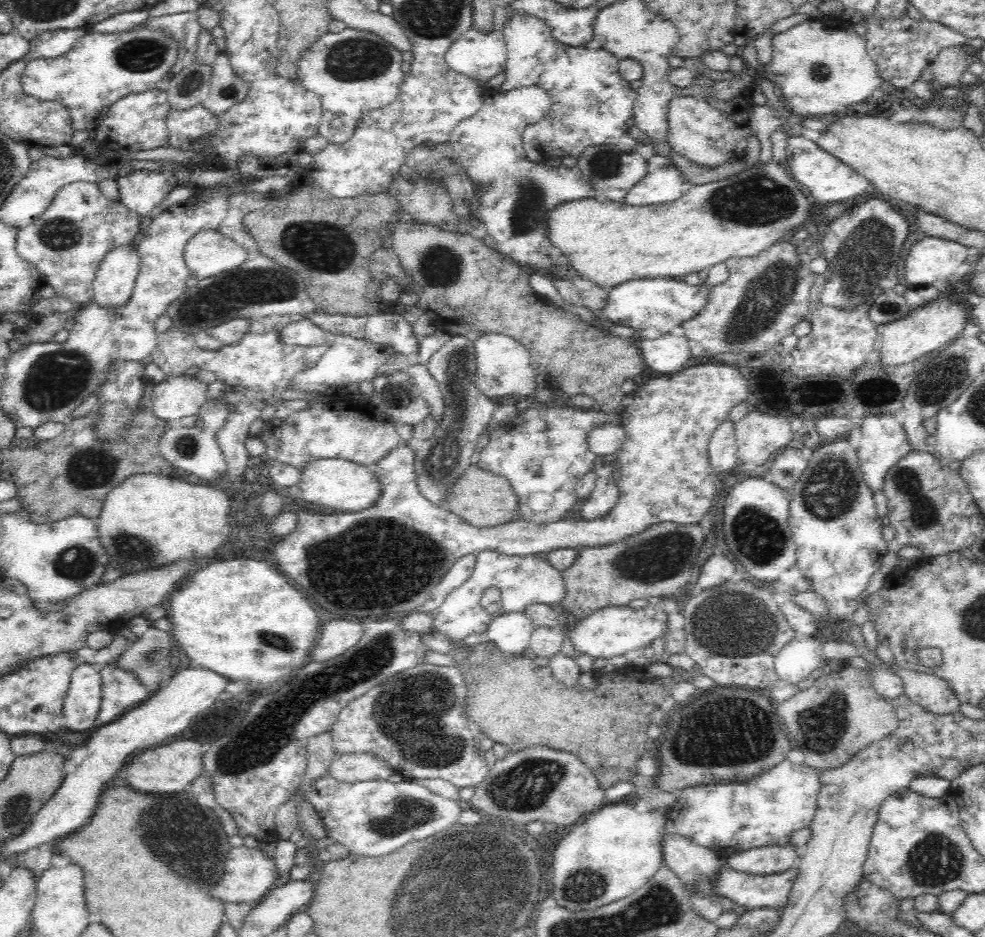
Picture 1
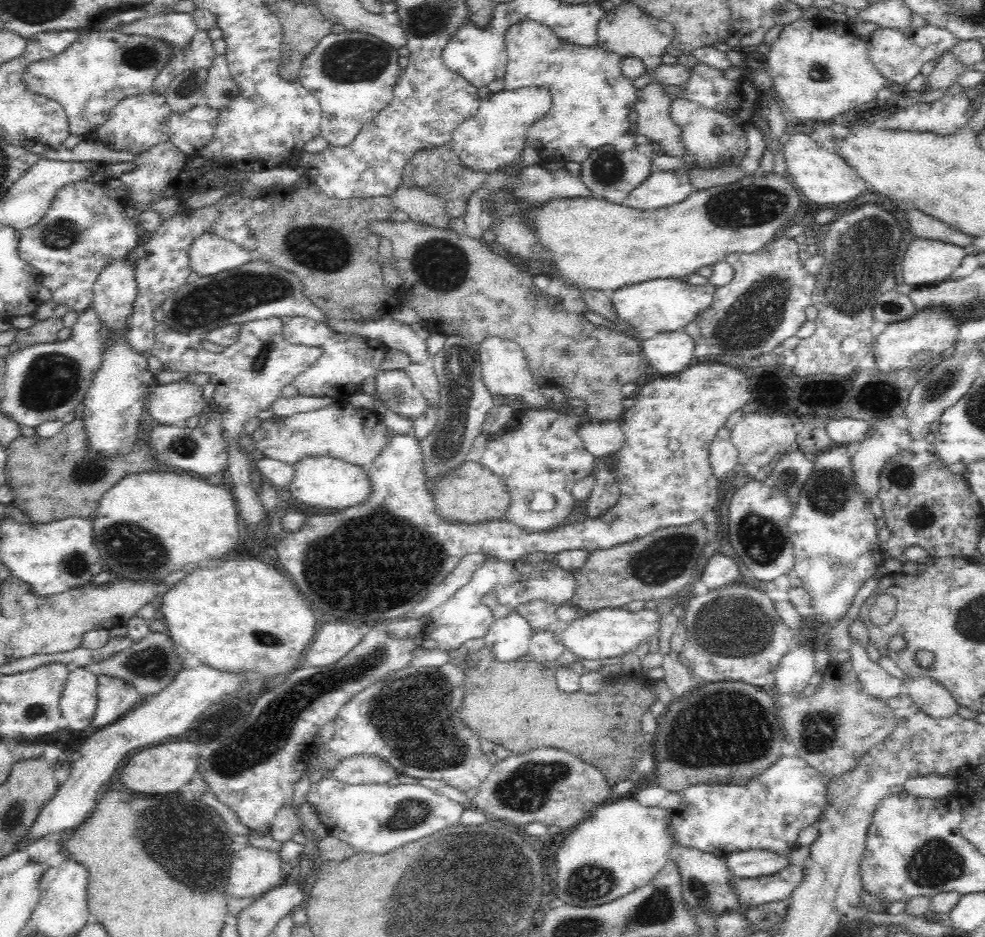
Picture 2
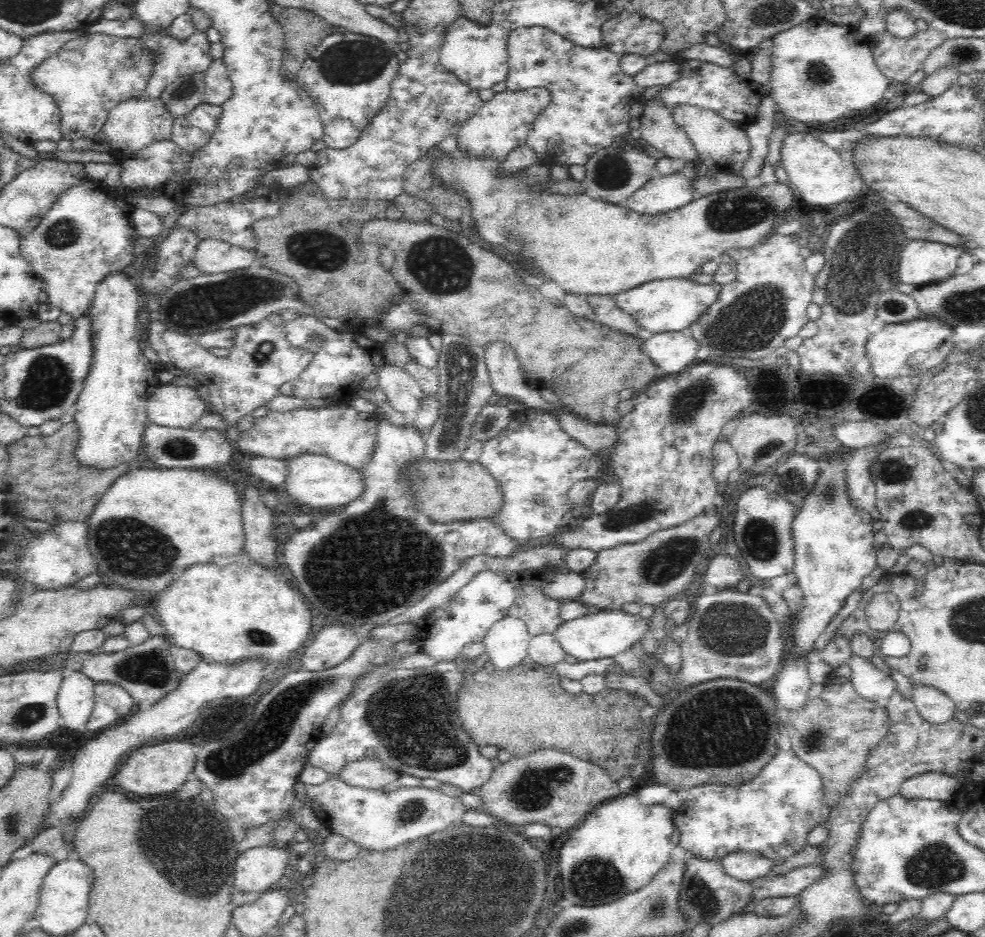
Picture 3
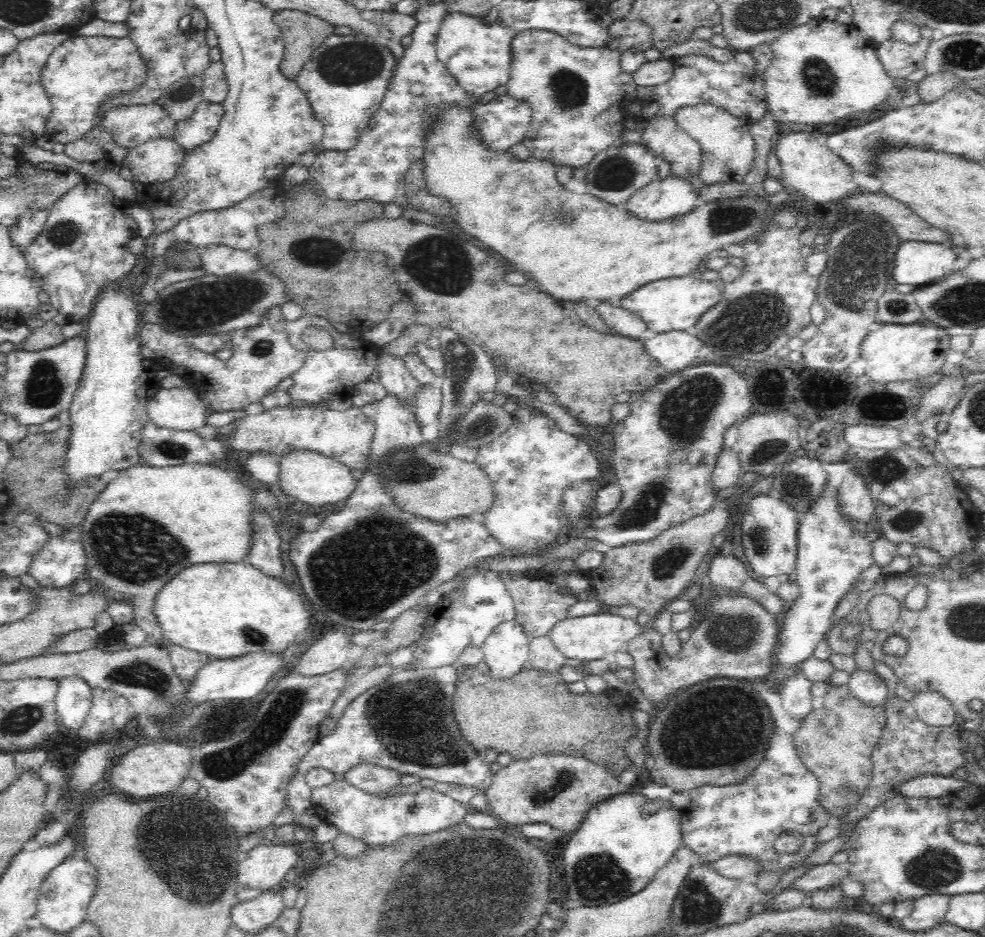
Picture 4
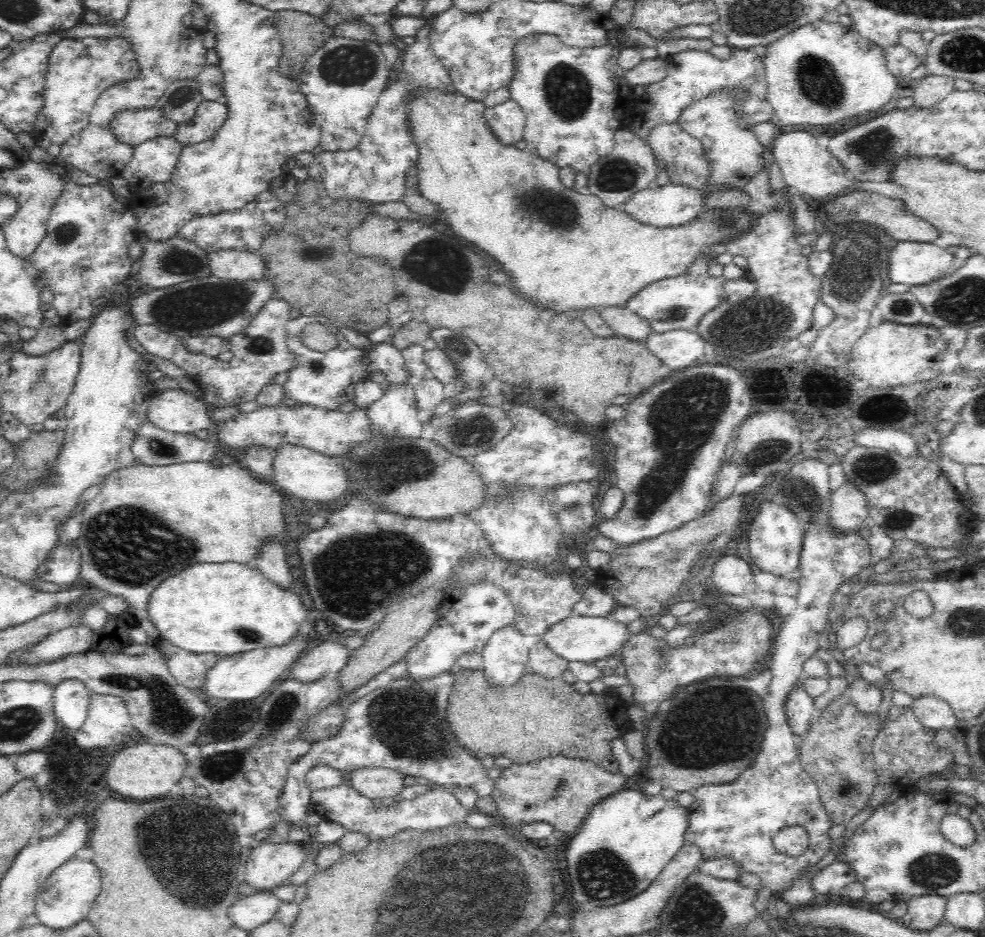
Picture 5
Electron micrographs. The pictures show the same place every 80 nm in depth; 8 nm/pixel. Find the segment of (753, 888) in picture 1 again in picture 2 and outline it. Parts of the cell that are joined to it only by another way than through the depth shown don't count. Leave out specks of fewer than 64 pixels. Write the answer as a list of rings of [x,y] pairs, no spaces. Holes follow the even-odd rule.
[[[796,864],[788,865],[777,874],[754,879],[733,878],[733,880],[740,901],[750,908],[765,903],[790,900],[794,890],[802,886],[804,878],[806,878],[804,864]]]

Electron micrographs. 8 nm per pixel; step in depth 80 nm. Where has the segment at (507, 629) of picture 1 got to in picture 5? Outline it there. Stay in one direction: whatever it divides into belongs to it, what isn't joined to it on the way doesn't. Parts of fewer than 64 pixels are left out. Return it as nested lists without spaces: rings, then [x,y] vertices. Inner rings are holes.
[[[514,625],[495,632],[481,652],[481,670],[492,686],[510,688],[528,672],[529,651],[539,636],[522,636]]]

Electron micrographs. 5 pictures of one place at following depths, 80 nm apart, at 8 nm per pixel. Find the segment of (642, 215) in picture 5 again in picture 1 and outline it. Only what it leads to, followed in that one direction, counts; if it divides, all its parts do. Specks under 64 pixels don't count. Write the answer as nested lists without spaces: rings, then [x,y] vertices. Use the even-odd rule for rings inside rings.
[[[674,166],[651,168],[624,199],[627,206],[658,206],[670,204],[682,198],[690,190],[691,184],[683,172]]]

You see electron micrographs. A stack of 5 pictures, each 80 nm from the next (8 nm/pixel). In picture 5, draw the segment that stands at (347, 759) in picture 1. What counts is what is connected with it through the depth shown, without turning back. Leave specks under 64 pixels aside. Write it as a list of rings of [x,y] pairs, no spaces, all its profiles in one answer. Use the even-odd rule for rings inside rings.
[[[365,768],[351,771],[348,784],[362,796],[383,804],[400,799],[406,776],[395,770],[385,768]]]

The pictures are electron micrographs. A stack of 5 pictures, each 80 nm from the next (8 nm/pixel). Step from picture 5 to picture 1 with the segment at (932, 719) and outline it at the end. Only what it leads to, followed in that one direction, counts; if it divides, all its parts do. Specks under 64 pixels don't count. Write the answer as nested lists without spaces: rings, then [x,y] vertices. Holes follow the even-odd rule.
[[[897,667],[896,669],[896,673],[903,680],[903,693],[913,703],[938,716],[952,714],[959,710],[960,701],[946,683],[946,679],[922,671]]]

